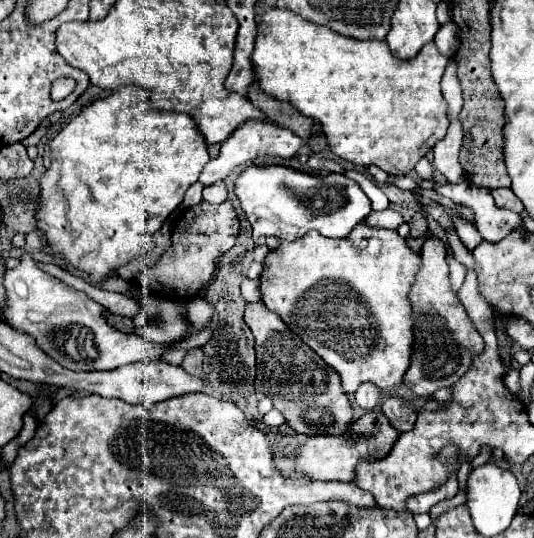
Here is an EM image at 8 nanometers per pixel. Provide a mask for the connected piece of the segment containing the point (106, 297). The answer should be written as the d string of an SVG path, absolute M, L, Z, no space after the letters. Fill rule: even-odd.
M69 275L69 279L67 279L65 283L71 285L71 287L75 287L75 289L79 289L79 291L85 291L91 299L99 301L101 305L105 305L113 315L121 315L121 317L135 319L135 317L141 313L139 301L135 301L135 299L131 299L131 297L127 297L127 295L97 289L97 287L89 285L87 281L81 281L79 277L73 277L73 275Z

